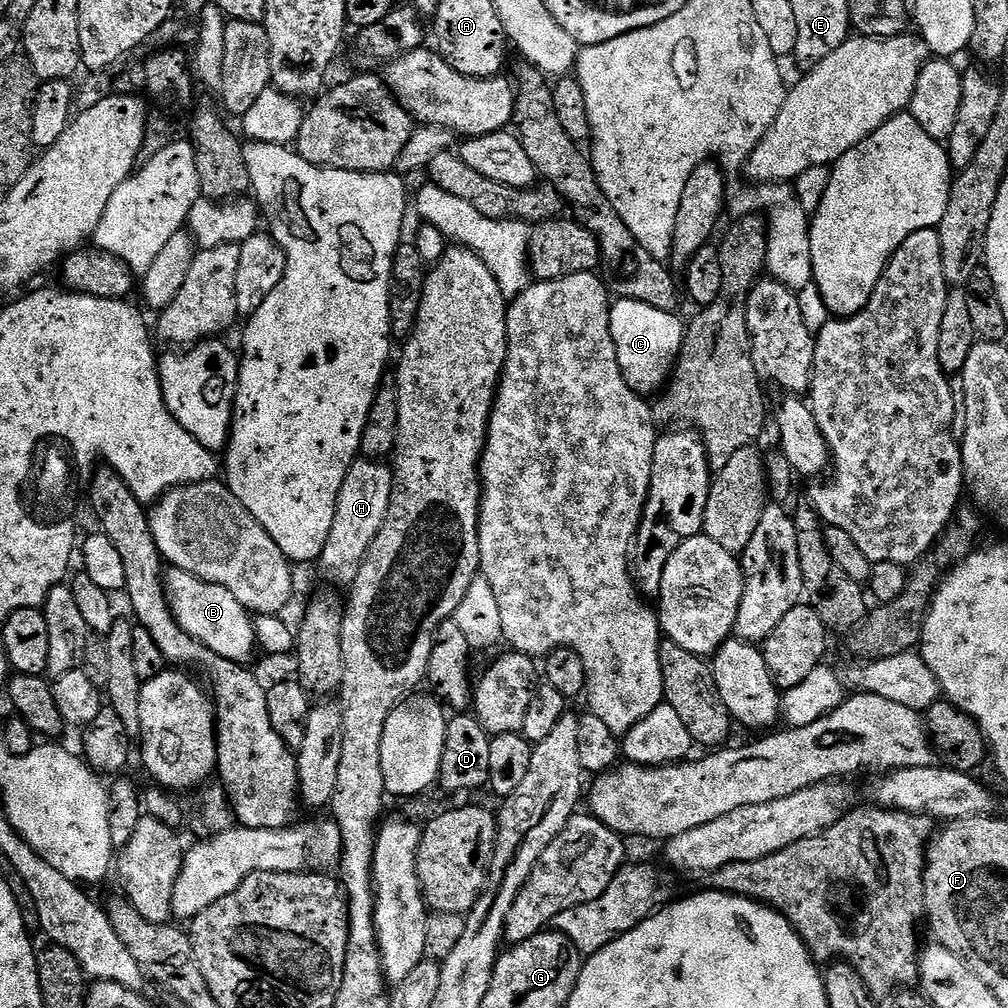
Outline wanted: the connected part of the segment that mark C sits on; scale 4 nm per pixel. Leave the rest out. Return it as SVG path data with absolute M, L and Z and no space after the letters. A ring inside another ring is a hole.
M617 299L611 305L610 334L614 342L614 350L618 356L618 366L622 370L628 387L633 388L645 398L659 393L669 383L676 367L676 361L680 359L680 347L684 345L686 324L683 319L680 321L678 317L676 312L654 310L654 306L646 306L646 302Z

